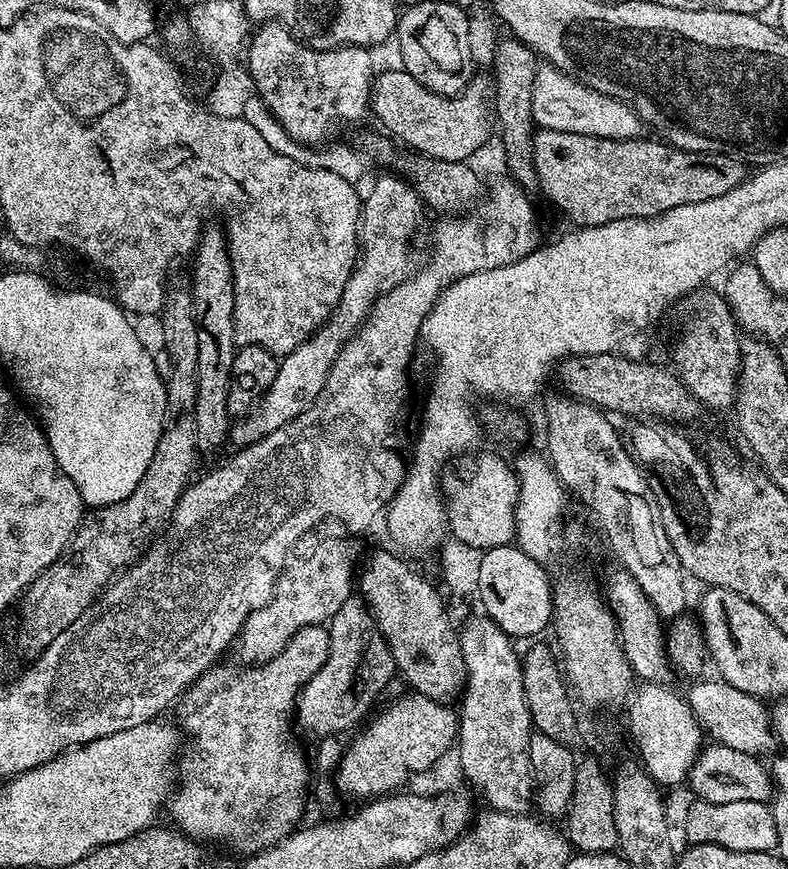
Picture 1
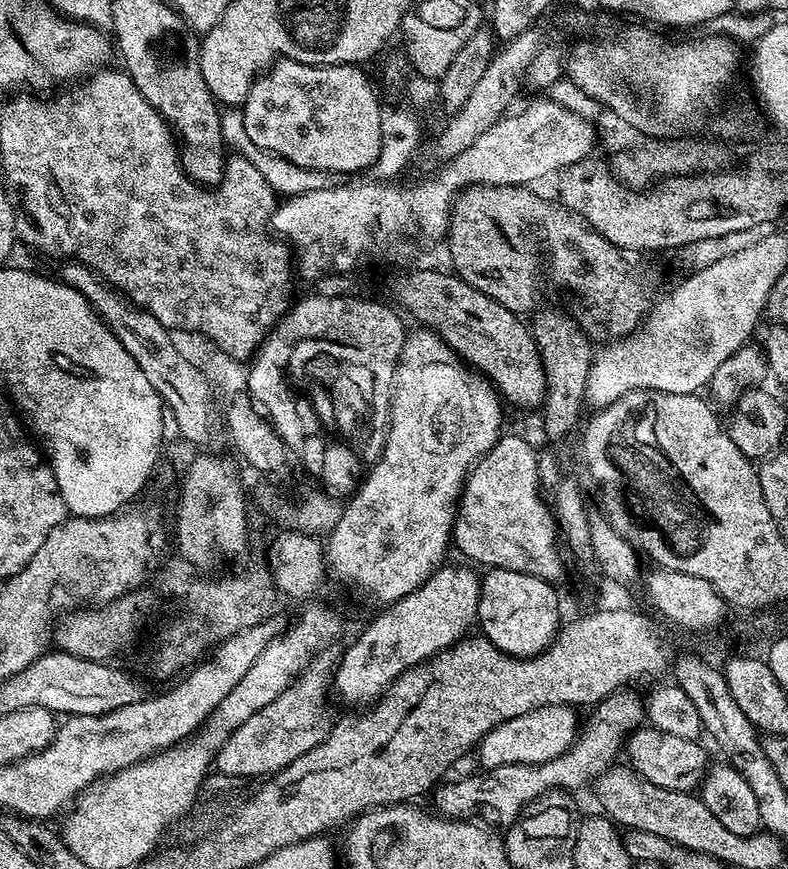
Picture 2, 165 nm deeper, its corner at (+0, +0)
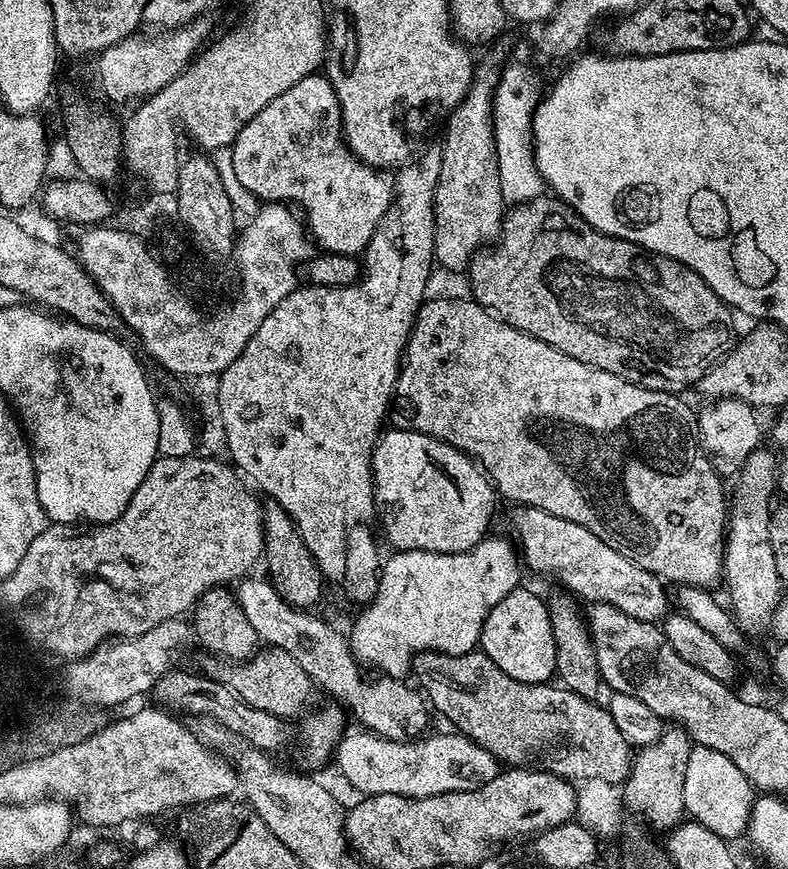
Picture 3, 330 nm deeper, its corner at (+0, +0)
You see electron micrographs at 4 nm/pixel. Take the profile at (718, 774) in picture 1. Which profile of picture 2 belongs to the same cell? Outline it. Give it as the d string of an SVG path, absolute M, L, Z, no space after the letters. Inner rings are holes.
M641 726L631 733L626 740L627 763L633 772L637 772L646 782L662 786L662 790L678 790L695 793L705 781L710 769L708 752L702 743L672 734L664 734L653 726Z

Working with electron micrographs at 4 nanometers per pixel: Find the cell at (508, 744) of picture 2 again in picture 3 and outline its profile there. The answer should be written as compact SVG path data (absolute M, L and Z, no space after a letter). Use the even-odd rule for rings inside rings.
M352 730L345 731L344 735L340 737L339 744L336 745L334 753L334 764L340 767L342 775L348 779L348 784L352 788L357 788L360 794L364 796L377 796L378 794L398 794L399 796L408 796L413 800L414 798L426 798L434 794L450 794L451 792L465 792L466 790L474 790L478 786L482 786L486 782L490 782L498 774L498 760L492 753L488 752L480 744L475 744L469 736L457 734L455 731L448 730L445 736L432 736L433 734L425 735L423 738L417 738L411 742L402 740L386 740L376 735L375 732L367 730L356 730L360 732L352 732Z

